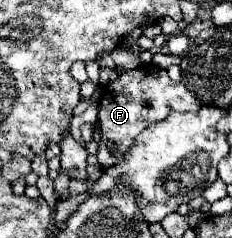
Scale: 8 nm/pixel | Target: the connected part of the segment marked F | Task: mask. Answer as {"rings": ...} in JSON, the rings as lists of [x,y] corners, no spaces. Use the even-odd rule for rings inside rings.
{"rings":[[[141,64],[135,70],[125,70],[119,78],[101,88],[99,98],[99,128],[101,128],[101,142],[97,160],[101,166],[115,166],[115,162],[123,160],[123,154],[133,146],[133,140],[141,134],[141,128],[163,120],[171,112],[197,113],[201,108],[199,100],[189,94],[189,90],[181,82],[173,82],[169,74],[155,64]],[[107,140],[117,144],[117,154],[113,156],[107,150]]]}

